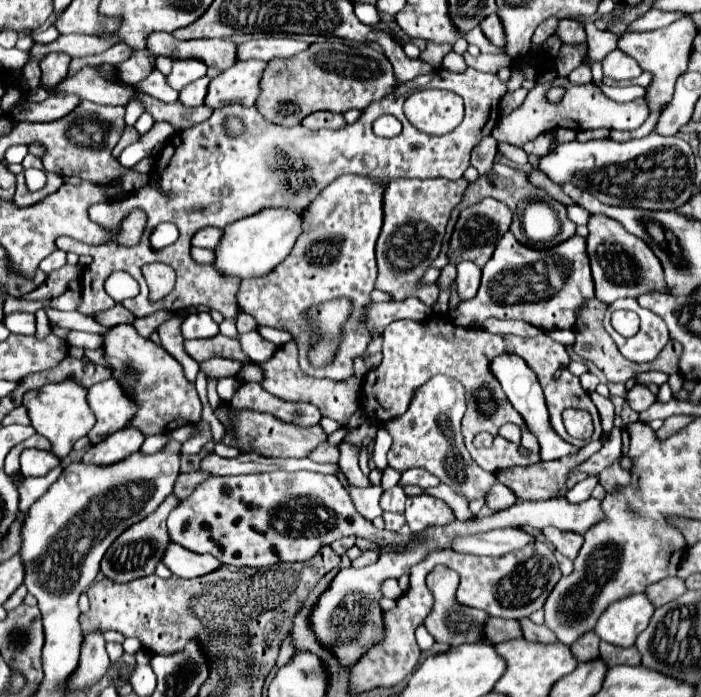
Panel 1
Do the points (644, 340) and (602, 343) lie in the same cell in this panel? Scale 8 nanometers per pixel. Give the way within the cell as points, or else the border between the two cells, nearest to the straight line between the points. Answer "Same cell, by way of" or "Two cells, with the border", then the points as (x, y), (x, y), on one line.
Two cells, with the border (608, 306), (603, 320), (604, 329), (611, 335), (620, 353), (627, 359), (641, 363), (652, 362), (665, 348), (670, 338)

